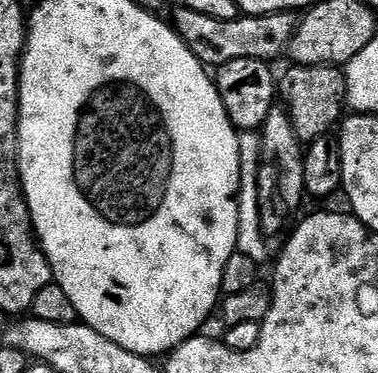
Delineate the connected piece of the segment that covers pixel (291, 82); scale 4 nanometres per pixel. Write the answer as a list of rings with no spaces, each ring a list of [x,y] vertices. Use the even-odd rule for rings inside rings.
[[[291,65],[289,69],[280,78],[280,102],[292,120],[292,128],[296,128],[296,136],[304,144],[327,137],[344,117],[345,73],[337,66]]]

